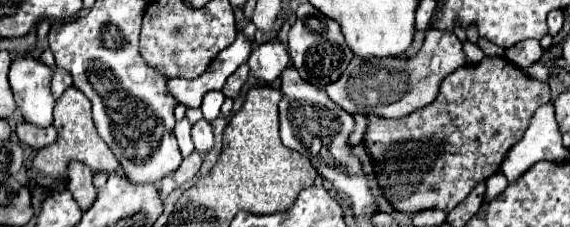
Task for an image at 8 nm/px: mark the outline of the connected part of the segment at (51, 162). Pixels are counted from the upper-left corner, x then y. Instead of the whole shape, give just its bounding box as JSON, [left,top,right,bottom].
[27,87,119,203]

